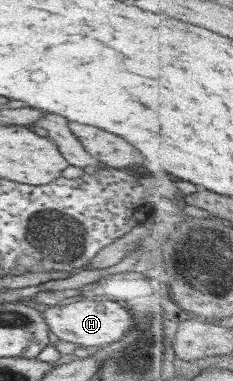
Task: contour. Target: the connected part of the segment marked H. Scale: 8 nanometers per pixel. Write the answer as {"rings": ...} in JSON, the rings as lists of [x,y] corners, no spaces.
{"rings":[[[76,299],[71,301],[65,301],[62,306],[52,306],[48,307],[44,312],[43,316],[45,323],[47,324],[50,332],[56,335],[57,339],[60,341],[66,341],[77,346],[104,346],[104,344],[112,344],[116,340],[120,340],[128,328],[132,326],[132,316],[126,308],[122,308],[122,305],[118,302],[110,302],[110,299],[100,302],[100,300],[80,300],[78,302]]]}

